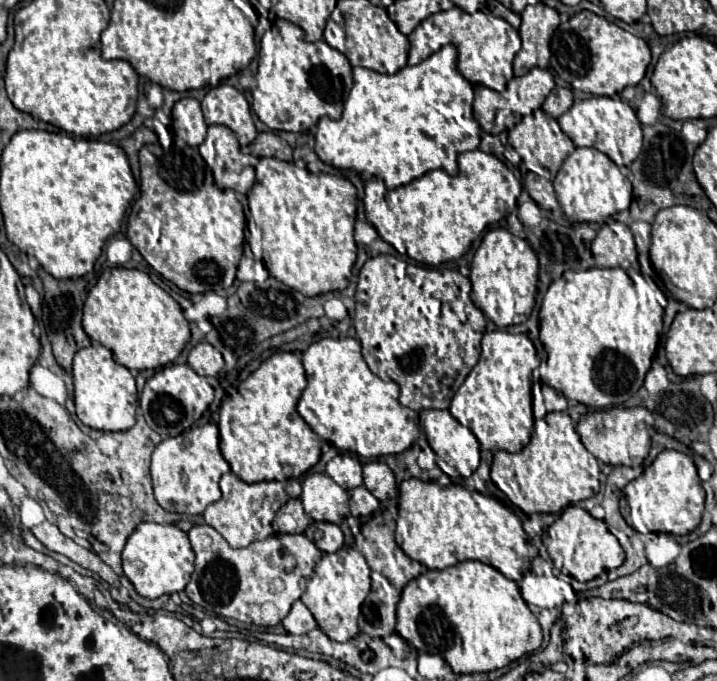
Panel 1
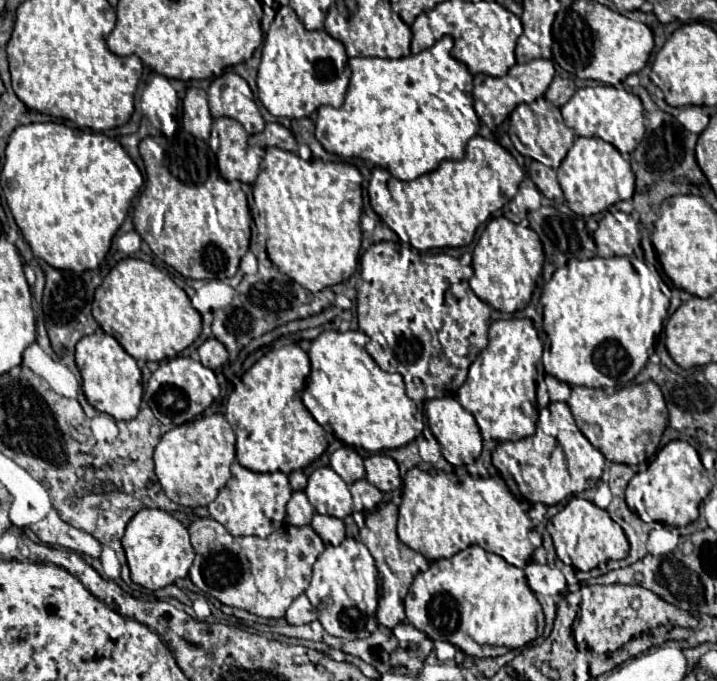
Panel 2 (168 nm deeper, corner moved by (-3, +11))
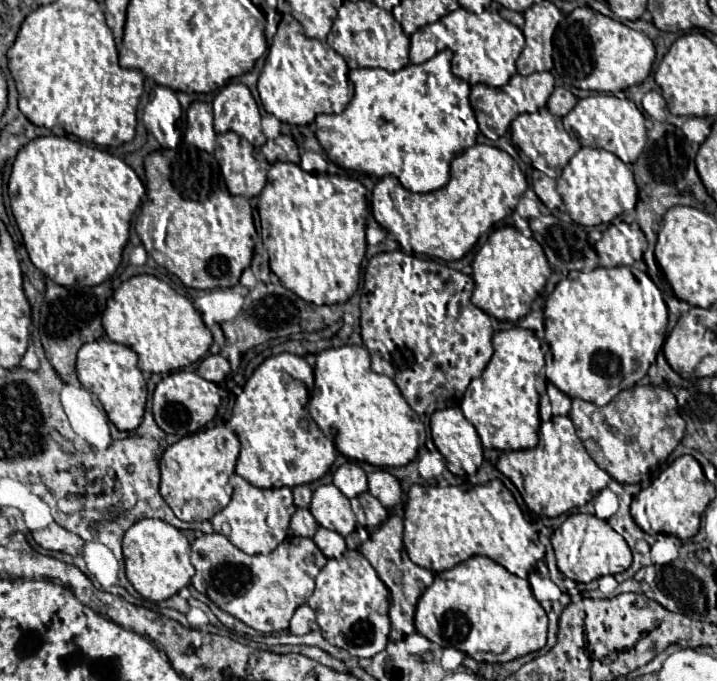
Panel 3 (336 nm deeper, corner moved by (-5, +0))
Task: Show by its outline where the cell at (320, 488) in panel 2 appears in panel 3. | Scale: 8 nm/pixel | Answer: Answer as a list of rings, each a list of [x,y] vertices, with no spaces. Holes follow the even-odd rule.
[[[333,483],[321,485],[313,491],[313,501],[309,511],[321,527],[337,531],[343,537],[349,535],[357,525],[349,499]]]

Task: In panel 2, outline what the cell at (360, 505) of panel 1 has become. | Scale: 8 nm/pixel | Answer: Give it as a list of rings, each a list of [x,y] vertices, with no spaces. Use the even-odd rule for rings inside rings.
[[[357,480],[350,486],[353,497],[353,505],[356,511],[373,511],[381,502],[383,494],[369,484],[367,480]]]

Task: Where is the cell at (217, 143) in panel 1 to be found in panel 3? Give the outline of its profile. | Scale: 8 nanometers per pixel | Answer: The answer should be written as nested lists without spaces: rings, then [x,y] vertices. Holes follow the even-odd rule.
[[[227,131],[217,135],[215,157],[231,195],[257,197],[267,182],[270,164],[253,157],[253,145],[241,135]]]

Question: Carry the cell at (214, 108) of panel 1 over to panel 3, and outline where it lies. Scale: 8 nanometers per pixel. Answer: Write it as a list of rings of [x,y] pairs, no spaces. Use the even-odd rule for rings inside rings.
[[[229,83],[217,93],[213,99],[213,115],[217,133],[235,131],[253,147],[261,147],[267,141],[261,129],[259,107],[243,83]]]

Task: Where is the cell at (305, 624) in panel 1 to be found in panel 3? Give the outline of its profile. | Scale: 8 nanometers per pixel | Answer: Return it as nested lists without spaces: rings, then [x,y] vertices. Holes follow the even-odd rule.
[[[301,605],[301,607],[293,613],[289,631],[291,631],[293,635],[307,635],[309,631],[315,631],[315,629],[319,629],[319,627],[317,627],[317,621],[315,621],[315,611],[313,611],[309,605]]]

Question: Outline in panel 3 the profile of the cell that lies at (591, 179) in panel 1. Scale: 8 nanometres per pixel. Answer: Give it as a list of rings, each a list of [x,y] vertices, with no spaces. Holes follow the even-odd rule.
[[[581,147],[581,151],[571,157],[557,181],[557,191],[571,219],[579,225],[609,223],[617,215],[631,211],[638,201],[638,188],[629,167],[617,155],[591,147]]]

